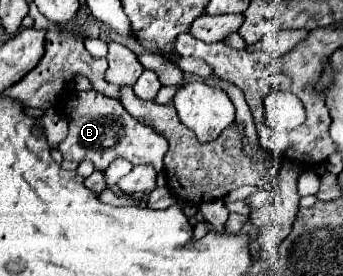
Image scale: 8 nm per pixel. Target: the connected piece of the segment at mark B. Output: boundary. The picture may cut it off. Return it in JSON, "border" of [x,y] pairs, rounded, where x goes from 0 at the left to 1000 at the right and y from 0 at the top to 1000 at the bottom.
{"border":[[[207,330],[184,366],[184,402],[201,438],[195,496],[166,525],[184,576],[195,583],[271,583],[283,620],[306,620],[341,569],[382,583],[388,598],[440,598],[452,620],[475,612],[475,569],[487,518],[440,460],[423,460],[388,431],[347,366],[318,359],[271,330]]]}

